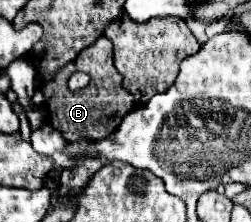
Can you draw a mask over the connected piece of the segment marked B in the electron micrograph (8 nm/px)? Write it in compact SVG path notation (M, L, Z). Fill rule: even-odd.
M104 35L98 37L90 47L82 49L74 61L60 67L50 81L42 81L40 89L46 97L46 105L50 107L50 119L48 121L58 131L62 131L62 135L70 143L84 139L84 137L100 139L108 131L114 131L118 127L118 123L122 121L122 117L134 109L134 97L130 95L130 91L126 91L122 87L122 75L114 67L112 41ZM74 71L84 71L90 75L90 85L76 91L76 93L68 91L68 87L66 87L66 79ZM92 89L98 89L98 93L92 93Z

